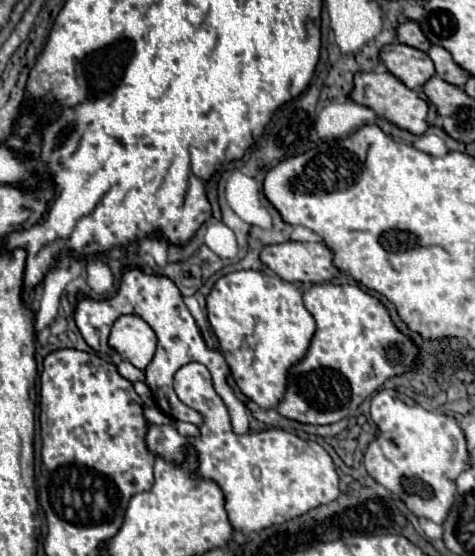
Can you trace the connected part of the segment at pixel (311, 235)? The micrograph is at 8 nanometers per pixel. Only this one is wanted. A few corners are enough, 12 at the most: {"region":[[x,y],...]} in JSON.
{"region":[[308,228],[264,246],[262,264],[288,282],[320,284],[338,270]]}

